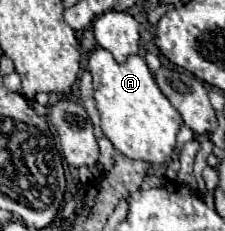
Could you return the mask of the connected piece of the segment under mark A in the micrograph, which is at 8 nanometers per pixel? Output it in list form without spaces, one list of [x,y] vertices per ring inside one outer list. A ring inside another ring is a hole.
[[[96,47],[88,57],[88,71],[94,79],[94,99],[102,119],[100,125],[112,145],[126,157],[166,163],[176,147],[182,117],[158,89],[146,61],[140,55],[130,55],[124,63],[118,63],[110,51]]]

